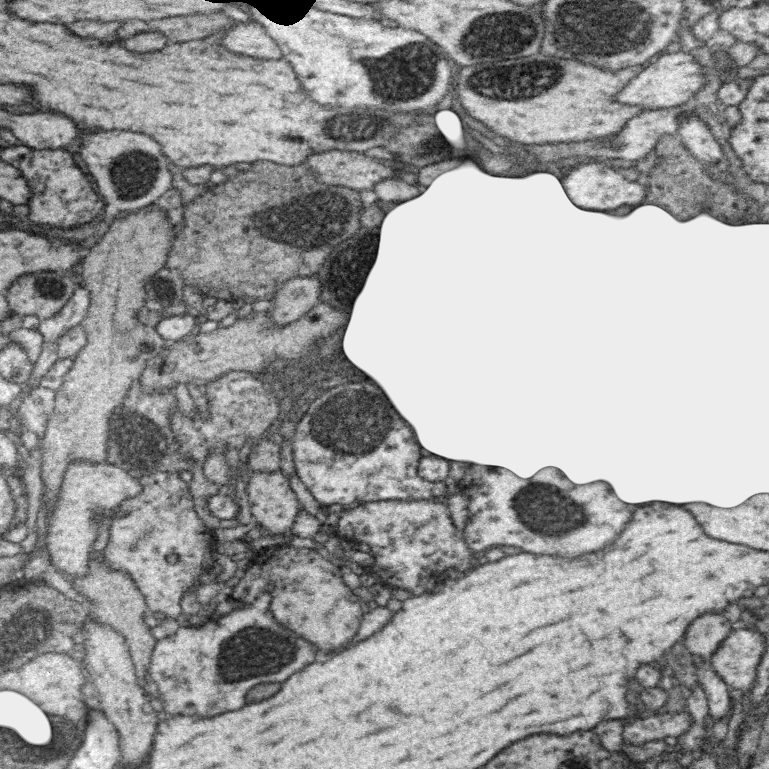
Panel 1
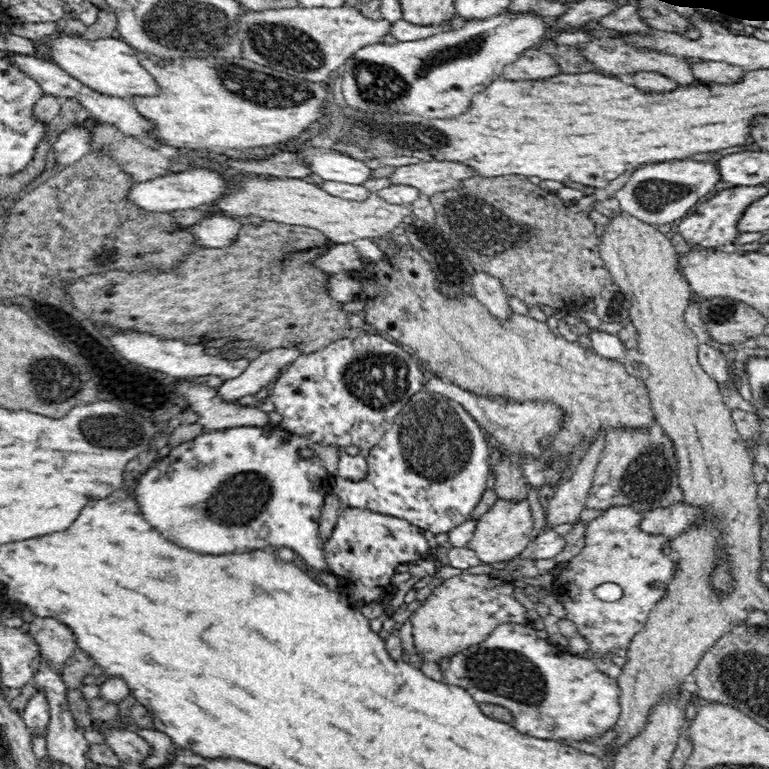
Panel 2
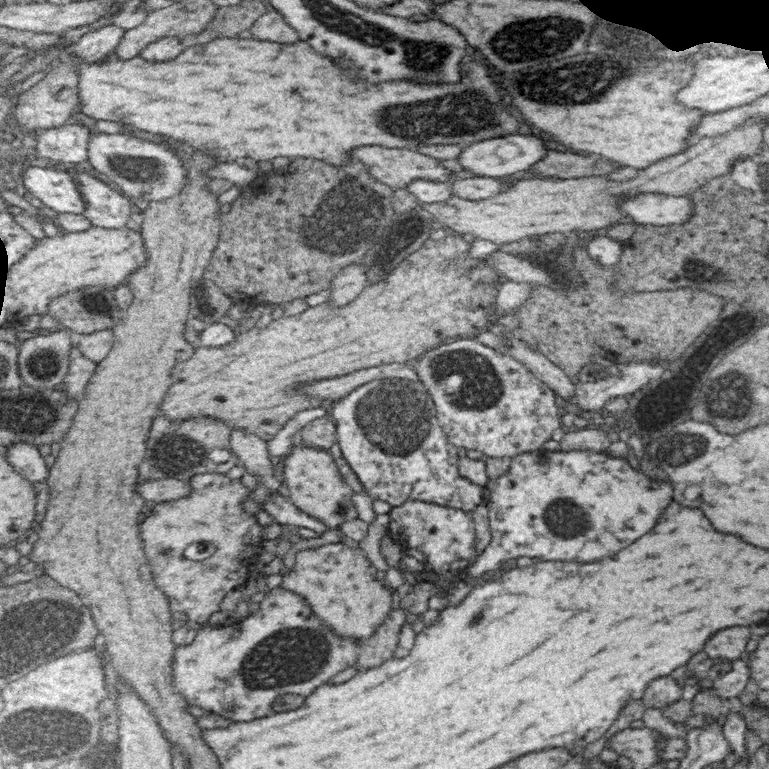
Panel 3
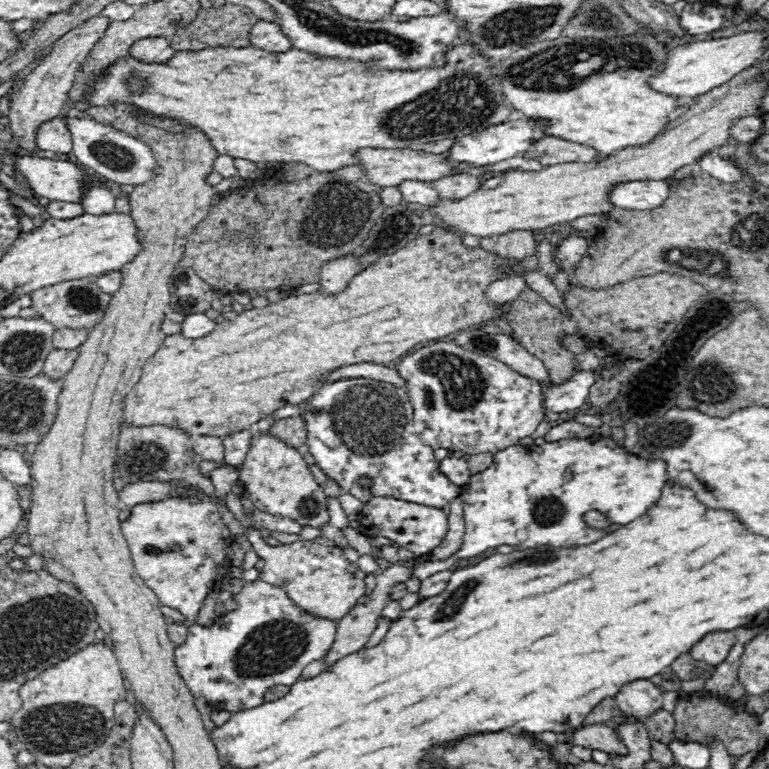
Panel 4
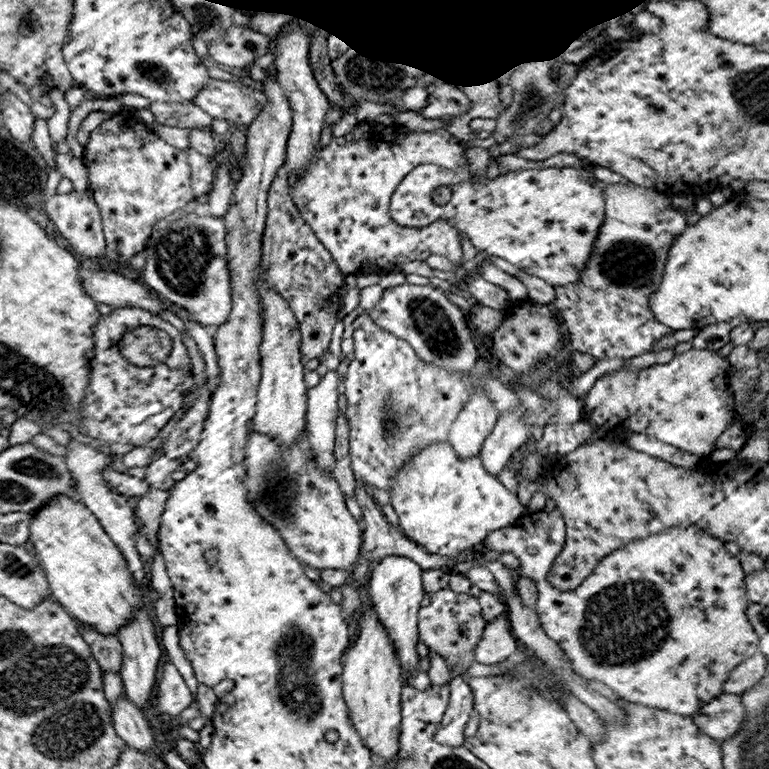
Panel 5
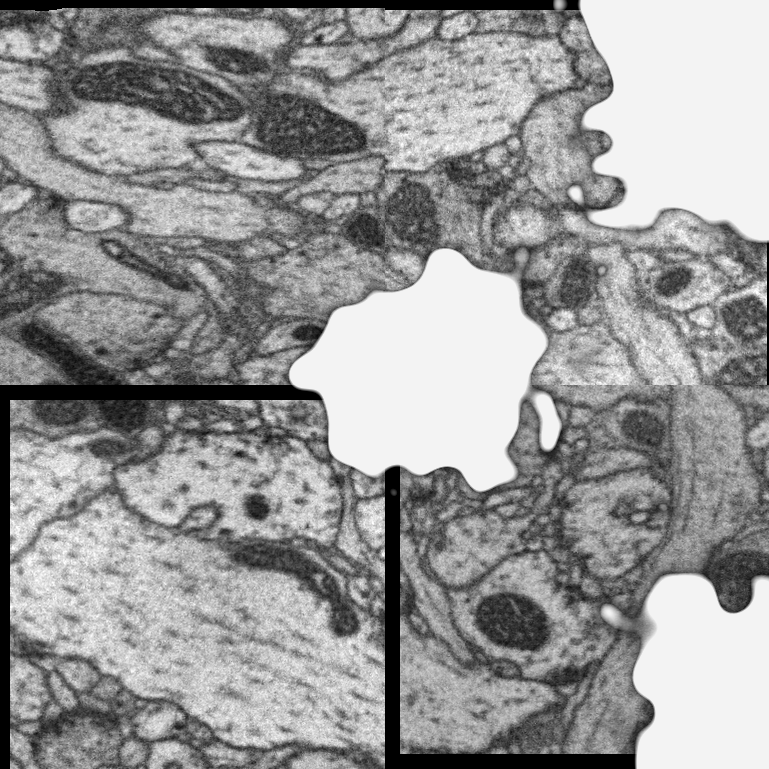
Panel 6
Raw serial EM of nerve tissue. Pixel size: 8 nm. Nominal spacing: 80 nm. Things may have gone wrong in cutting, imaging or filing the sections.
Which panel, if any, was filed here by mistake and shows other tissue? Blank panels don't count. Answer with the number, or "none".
5

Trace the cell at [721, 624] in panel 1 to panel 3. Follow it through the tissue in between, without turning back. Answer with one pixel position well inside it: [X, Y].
[731, 644]

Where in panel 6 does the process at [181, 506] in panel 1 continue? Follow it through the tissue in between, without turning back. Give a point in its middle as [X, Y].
[610, 546]

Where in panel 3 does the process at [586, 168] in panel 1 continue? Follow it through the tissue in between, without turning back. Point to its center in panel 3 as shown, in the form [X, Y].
[663, 210]

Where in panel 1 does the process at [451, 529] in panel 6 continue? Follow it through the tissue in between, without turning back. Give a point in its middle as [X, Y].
[308, 595]

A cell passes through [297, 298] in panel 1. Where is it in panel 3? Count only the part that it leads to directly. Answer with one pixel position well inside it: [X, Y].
[354, 280]

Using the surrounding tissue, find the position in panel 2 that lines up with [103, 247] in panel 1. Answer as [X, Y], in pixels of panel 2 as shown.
[675, 266]

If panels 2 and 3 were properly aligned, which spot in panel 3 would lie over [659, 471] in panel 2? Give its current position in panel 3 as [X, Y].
[159, 442]

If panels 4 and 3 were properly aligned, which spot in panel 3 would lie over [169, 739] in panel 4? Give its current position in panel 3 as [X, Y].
[169, 745]

